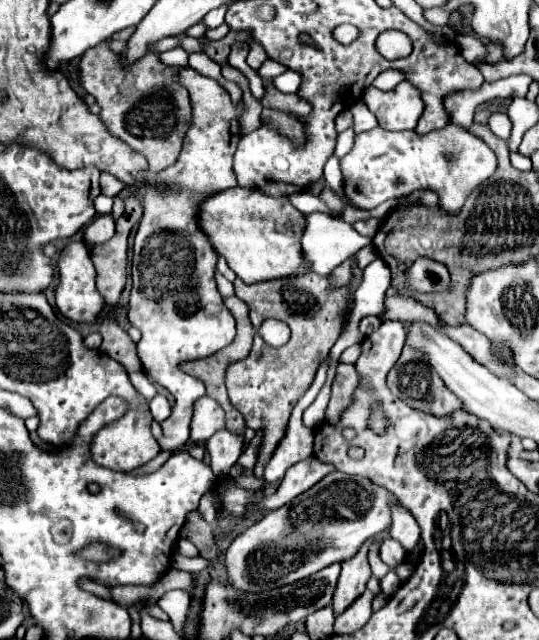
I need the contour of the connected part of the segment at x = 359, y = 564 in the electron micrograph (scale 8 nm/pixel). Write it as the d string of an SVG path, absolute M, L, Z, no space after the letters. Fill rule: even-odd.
M368 540L358 556L352 556L350 560L342 562L342 574L340 574L340 580L338 580L338 586L336 586L336 592L334 592L334 598L332 598L332 610L334 610L334 616L342 614L364 590L366 590L366 582L370 578L370 564L368 564L368 546L372 544L374 540Z

